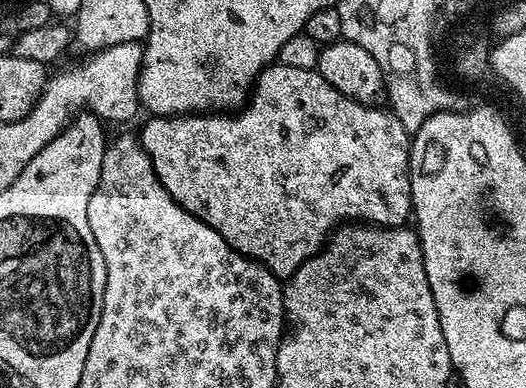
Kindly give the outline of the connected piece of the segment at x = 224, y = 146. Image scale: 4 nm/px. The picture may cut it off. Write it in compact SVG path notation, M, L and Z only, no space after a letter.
M277 62L271 64L254 81L253 89L249 93L244 107L233 114L223 114L221 111L217 111L209 114L183 114L181 116L151 115L149 119L150 121L143 126L142 132L140 131L140 143L142 149L148 154L154 172L158 175L158 180L164 186L164 190L168 190L170 197L184 210L188 210L196 218L200 218L205 224L212 226L212 230L216 230L216 234L220 234L220 238L224 238L224 242L228 242L228 246L232 246L241 256L248 256L251 260L258 261L259 264L265 264L266 269L279 278L288 278L298 269L298 265L319 251L320 245L331 235L335 225L341 221L338 220L341 216L350 216L355 212L358 215L355 217L362 222L373 222L379 226L402 226L407 223L408 217L411 215L411 133L404 130L404 126L393 111L382 106L361 104L348 98L313 68L284 66Z

